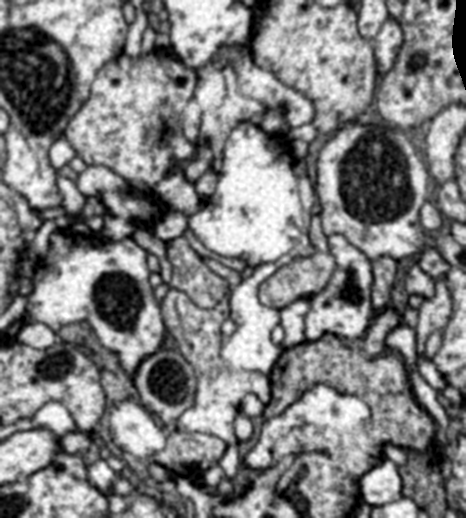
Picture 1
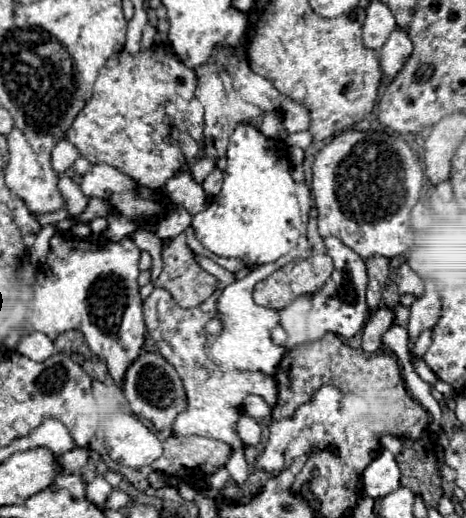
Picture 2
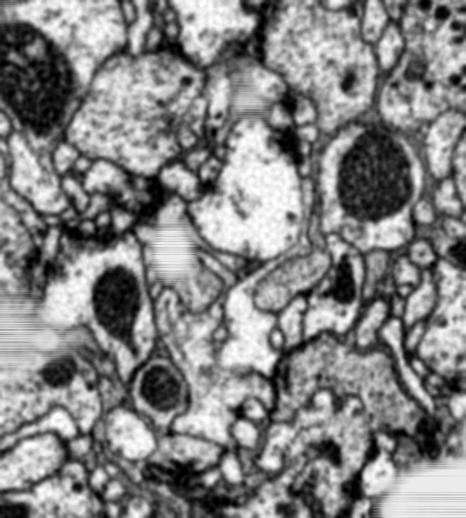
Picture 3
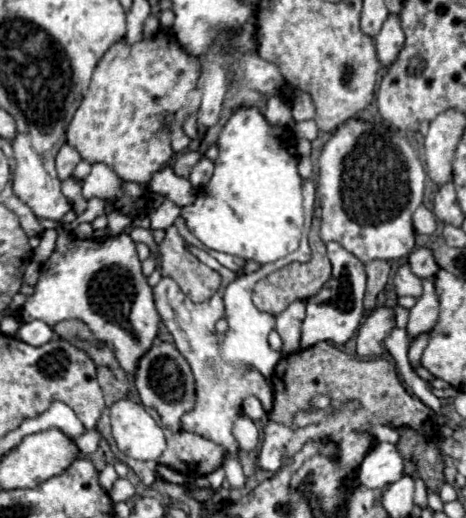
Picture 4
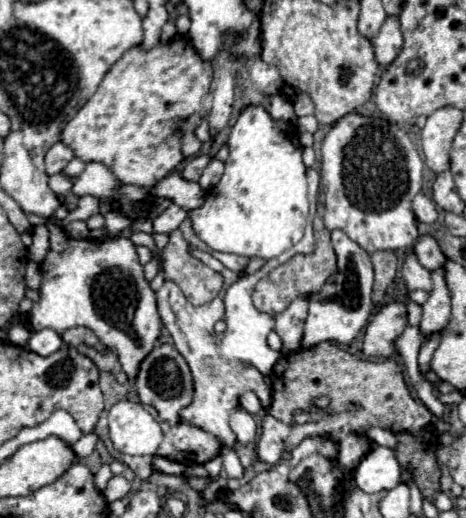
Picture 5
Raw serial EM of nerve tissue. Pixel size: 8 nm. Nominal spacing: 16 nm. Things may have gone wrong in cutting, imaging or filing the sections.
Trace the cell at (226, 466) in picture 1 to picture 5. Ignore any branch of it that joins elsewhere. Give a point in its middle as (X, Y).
(232, 464)

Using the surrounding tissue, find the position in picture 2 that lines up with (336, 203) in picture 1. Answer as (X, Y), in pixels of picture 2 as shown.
(331, 205)

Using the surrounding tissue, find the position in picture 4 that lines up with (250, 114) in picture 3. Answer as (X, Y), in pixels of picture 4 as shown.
(246, 109)

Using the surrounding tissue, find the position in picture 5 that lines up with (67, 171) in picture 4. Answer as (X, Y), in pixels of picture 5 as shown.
(57, 167)

